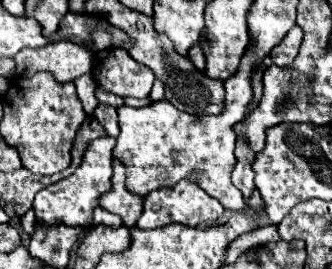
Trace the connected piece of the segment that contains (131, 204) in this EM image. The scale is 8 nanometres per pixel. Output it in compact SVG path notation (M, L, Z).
M114 160L114 178L112 178L114 186L110 192L106 192L100 198L100 206L108 212L122 216L124 226L130 228L130 226L136 226L136 220L142 214L142 202L144 200L140 196L130 194L124 186L124 180L126 180L126 170L118 160Z

